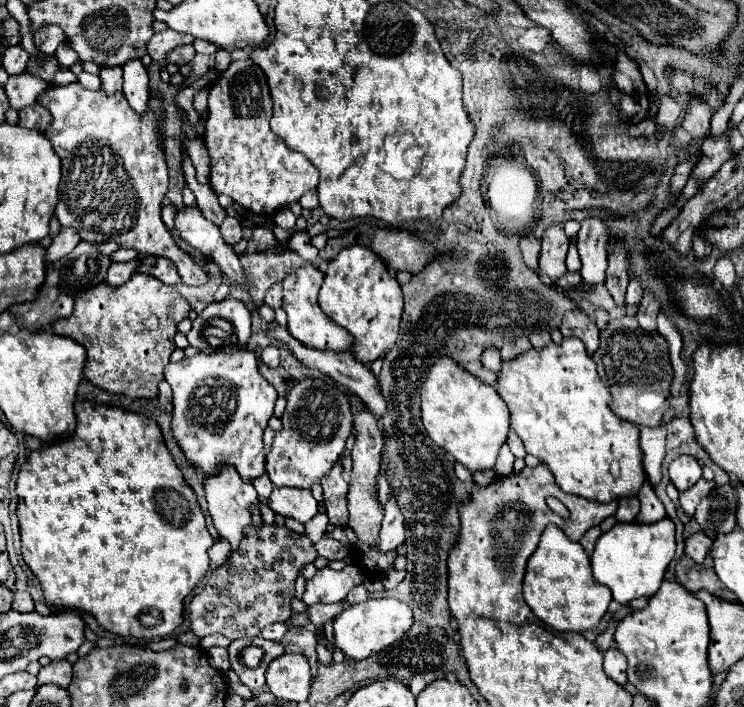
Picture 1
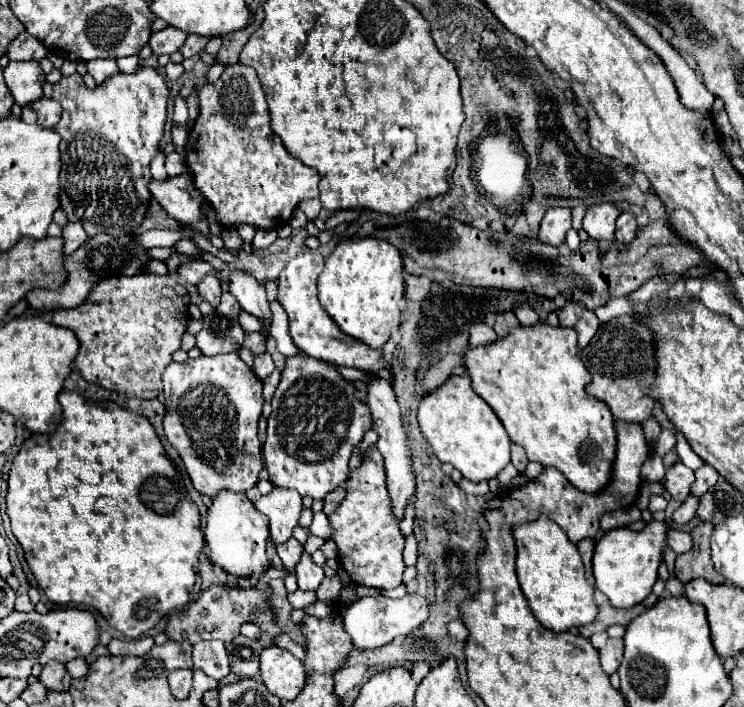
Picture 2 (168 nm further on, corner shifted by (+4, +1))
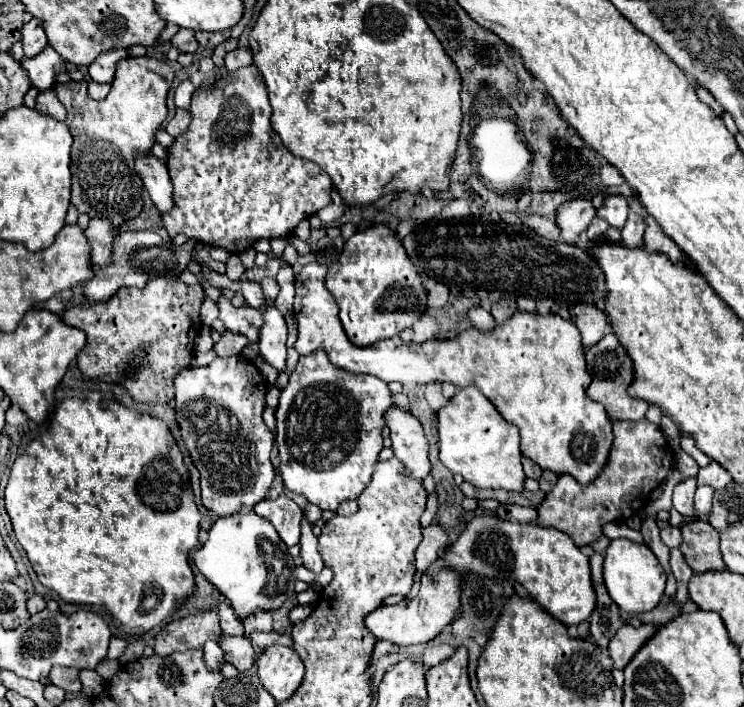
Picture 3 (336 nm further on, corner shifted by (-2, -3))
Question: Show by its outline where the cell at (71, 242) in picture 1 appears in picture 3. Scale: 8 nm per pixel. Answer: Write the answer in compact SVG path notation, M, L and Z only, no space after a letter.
M95 217L89 221L85 235L91 243L91 263L97 267L107 267L113 263L113 239L117 235L113 223L105 217Z

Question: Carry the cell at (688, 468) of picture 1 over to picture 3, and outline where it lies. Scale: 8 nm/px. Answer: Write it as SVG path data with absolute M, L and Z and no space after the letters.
M693 477L685 479L679 483L673 491L673 507L683 515L683 517L697 517L695 507L693 507L693 495L697 489L697 481Z

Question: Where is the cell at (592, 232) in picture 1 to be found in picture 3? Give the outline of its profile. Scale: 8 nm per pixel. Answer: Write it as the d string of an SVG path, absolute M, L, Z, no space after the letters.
M609 195L603 205L597 209L597 215L603 217L611 227L621 229L623 223L627 221L627 199L623 195Z

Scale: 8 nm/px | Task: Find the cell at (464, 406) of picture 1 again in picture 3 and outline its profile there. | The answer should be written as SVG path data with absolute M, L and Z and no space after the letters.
M477 387L459 389L437 413L439 459L455 475L461 475L477 489L523 491L525 473L521 467L519 429L503 419L491 401Z

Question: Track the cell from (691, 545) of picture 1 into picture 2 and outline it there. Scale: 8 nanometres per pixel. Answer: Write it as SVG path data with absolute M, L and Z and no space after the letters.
M671 529L671 531L669 531L669 547L671 547L675 553L685 553L685 551L691 551L693 539L691 539L691 535L685 533L685 531Z

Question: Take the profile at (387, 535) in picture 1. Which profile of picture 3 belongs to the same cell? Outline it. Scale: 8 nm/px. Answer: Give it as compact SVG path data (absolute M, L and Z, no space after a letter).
M391 407L385 417L387 427L391 429L395 457L405 463L411 475L415 475L417 479L425 479L431 471L431 465L427 459L429 445L419 419L399 407Z

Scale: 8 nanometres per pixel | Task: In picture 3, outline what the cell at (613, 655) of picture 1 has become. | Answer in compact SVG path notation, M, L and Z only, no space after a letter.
M643 623L635 629L621 629L609 643L609 655L615 661L615 669L625 669L633 655L643 647L647 639L657 631L657 625Z

